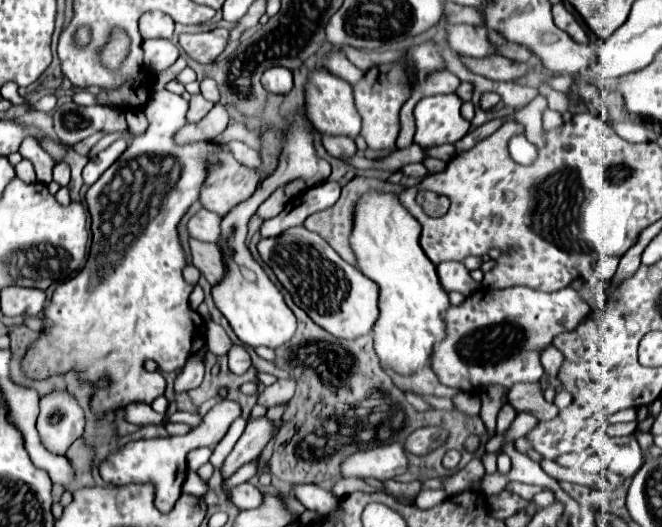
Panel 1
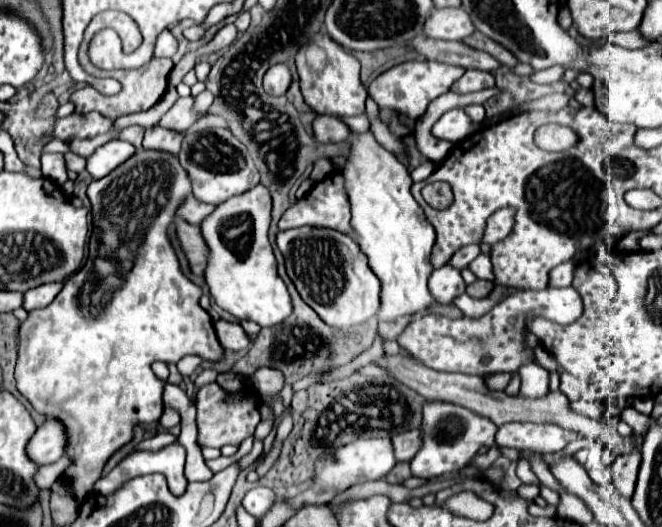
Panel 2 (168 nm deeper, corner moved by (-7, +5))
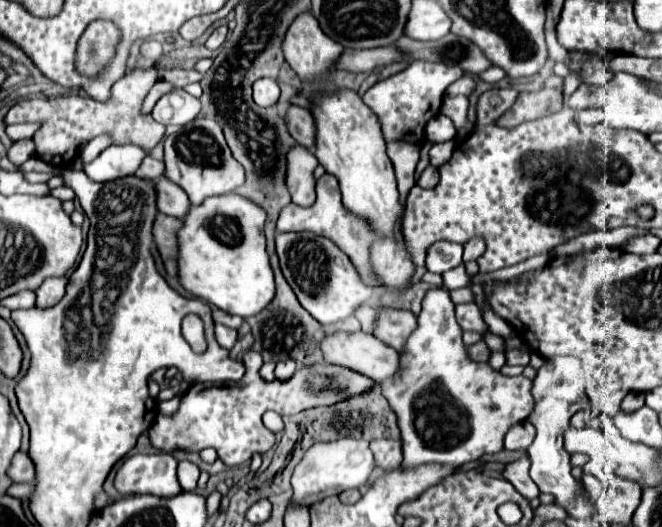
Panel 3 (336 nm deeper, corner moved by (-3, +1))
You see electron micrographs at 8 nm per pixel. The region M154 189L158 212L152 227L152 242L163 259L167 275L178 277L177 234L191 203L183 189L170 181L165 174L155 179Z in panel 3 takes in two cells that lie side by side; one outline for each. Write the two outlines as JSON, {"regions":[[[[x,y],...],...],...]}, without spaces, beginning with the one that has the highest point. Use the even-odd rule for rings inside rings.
{"regions":[[[[161,174],[161,177],[154,181],[154,189],[158,213],[182,220],[186,217],[191,203],[179,185],[170,181],[165,174]]],[[[157,212],[152,227],[152,242],[157,246],[157,251],[163,259],[167,275],[171,277],[178,277],[179,228],[182,228],[182,219]]]]}

